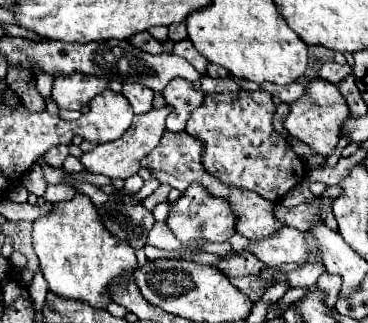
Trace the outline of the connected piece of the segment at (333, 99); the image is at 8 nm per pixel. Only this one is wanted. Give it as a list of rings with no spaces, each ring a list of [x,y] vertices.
[[[316,77],[316,79],[306,81],[304,95],[298,101],[290,103],[290,113],[284,121],[284,127],[288,129],[288,133],[292,137],[304,141],[314,153],[328,157],[340,141],[340,125],[342,125],[344,117],[348,117],[348,115],[350,115],[348,105],[346,105],[344,97],[340,95],[338,87],[334,83],[328,83],[320,77]]]

